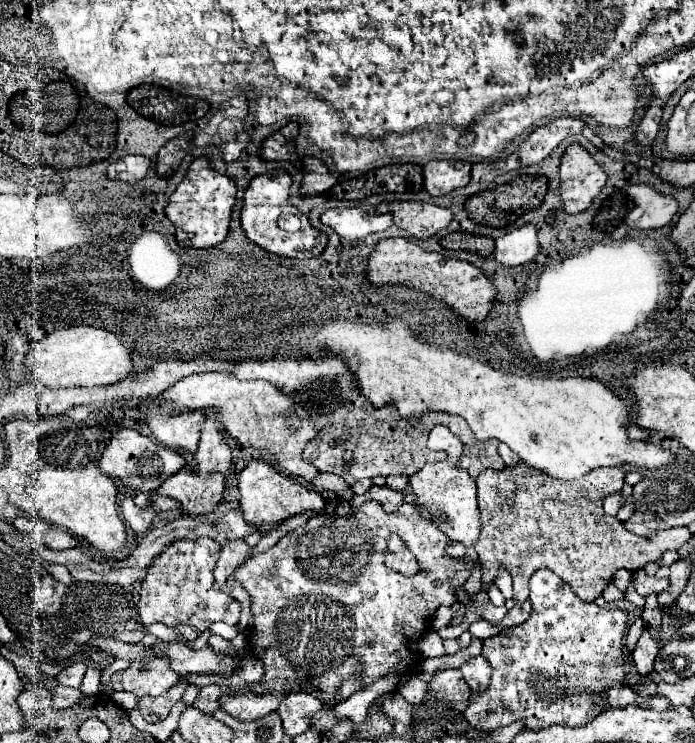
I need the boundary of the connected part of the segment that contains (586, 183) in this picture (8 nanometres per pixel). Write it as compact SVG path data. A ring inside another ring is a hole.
M570 144L560 164L560 192L564 210L578 214L594 202L608 180L608 174L596 164L594 156L582 144Z

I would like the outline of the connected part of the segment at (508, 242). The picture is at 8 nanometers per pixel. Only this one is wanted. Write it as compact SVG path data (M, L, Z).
M524 224L496 240L496 260L504 266L520 266L538 254L538 238L534 224Z

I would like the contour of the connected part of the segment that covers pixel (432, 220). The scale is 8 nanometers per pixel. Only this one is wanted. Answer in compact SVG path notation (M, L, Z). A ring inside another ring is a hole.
M390 202L394 224L408 230L414 238L430 238L452 222L452 210L430 202Z

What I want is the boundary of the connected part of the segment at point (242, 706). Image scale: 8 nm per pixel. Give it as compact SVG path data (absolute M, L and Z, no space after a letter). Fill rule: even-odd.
M230 694L220 698L220 706L242 720L254 720L260 716L266 716L278 708L280 700L264 700L264 696L256 694Z

